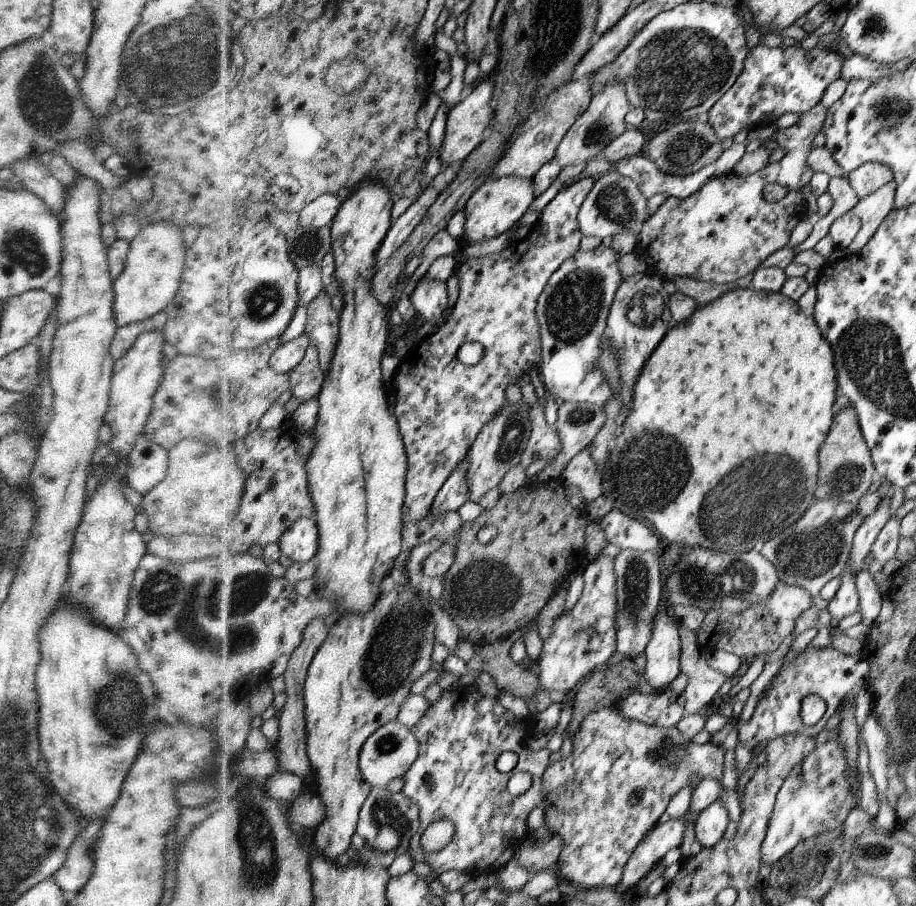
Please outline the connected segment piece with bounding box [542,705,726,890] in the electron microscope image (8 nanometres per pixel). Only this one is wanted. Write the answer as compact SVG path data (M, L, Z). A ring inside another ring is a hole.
M614 705L587 714L584 720L581 720L580 726L573 736L573 748L570 755L549 766L547 772L542 776L545 798L547 799L544 806L544 826L548 829L552 837L560 837L563 844L557 860L558 866L556 872L559 880L570 881L574 885L574 888L580 888L580 890L613 888L616 886L622 878L622 872L627 862L632 857L632 854L634 854L634 848L639 846L638 842L644 838L644 834L648 830L654 829L654 824L666 812L668 802L672 800L672 796L680 788L690 786L694 790L695 786L700 784L705 778L713 778L721 782L722 772L724 772L725 751L722 746L716 746L710 741L703 745L698 745L694 741L687 739L677 727L659 727L658 725L649 725L648 723L627 719L619 711L617 706Z

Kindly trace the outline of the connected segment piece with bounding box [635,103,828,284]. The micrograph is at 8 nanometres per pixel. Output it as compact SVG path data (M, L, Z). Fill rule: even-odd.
M824 104L816 105L814 109L802 113L798 121L788 127L779 129L774 137L777 144L786 149L786 154L778 162L766 165L754 174L741 177L734 173L710 177L694 194L688 198L669 196L658 210L641 228L638 234L638 245L635 252L648 264L648 272L658 273L662 279L674 282L674 276L688 276L694 280L714 282L714 284L730 284L740 280L746 274L752 274L760 262L764 262L770 254L787 246L790 232L800 222L804 214L804 197L802 190L810 184L812 170L808 168L808 154L812 140L823 130L827 118L827 108ZM766 184L780 184L788 189L786 196L777 202L768 202L762 195Z

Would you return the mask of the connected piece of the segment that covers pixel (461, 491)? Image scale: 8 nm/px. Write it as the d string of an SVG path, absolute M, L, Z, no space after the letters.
M464 466L448 479L433 506L433 514L439 517L450 511L457 511L469 500L467 470Z

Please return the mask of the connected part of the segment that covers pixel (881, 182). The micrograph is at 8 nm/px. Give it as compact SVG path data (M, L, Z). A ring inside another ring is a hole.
M865 162L847 176L850 186L861 200L893 180L892 169L879 162Z

